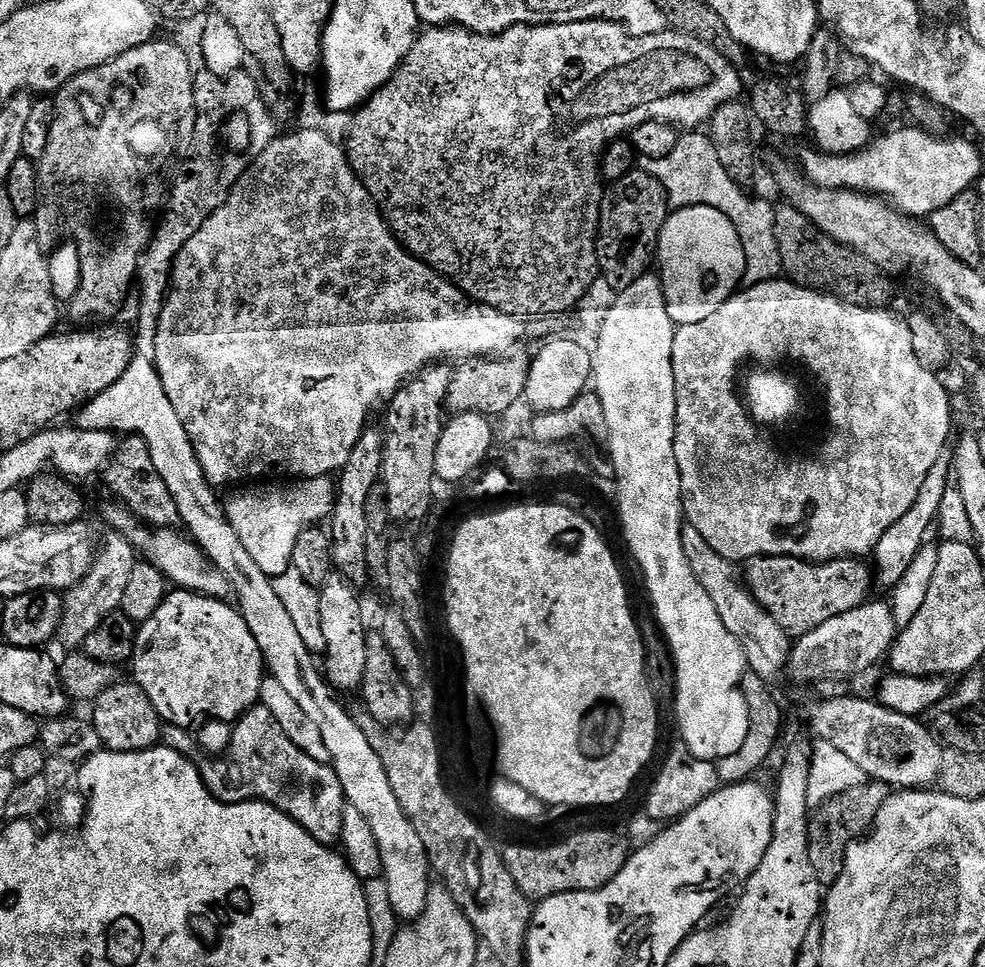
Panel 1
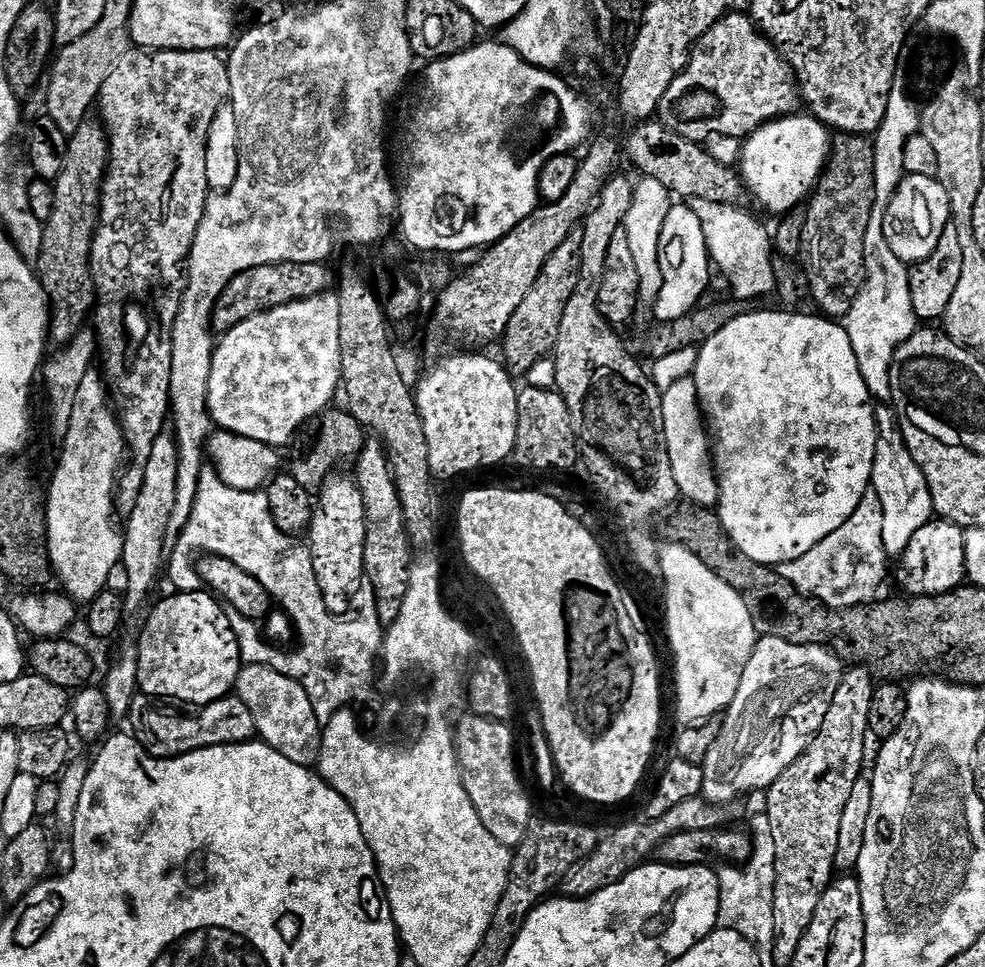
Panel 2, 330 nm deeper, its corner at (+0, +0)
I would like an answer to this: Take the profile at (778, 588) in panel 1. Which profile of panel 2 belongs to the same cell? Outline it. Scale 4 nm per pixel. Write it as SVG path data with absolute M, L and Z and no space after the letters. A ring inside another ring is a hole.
M933 518L929 524L922 526L914 538L906 546L903 556L899 557L898 564L904 571L905 593L912 596L941 596L947 592L953 592L955 588L961 587L966 580L966 538L964 529L958 524L953 524L950 520Z

